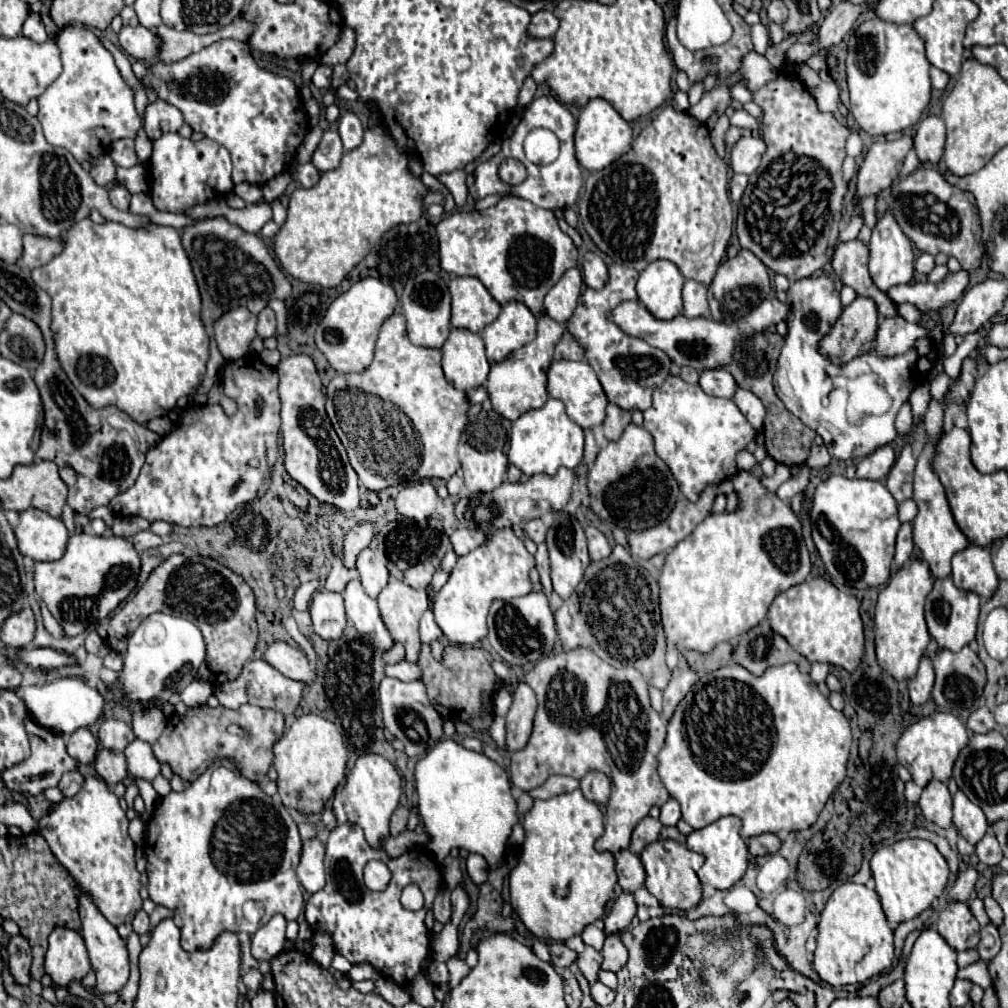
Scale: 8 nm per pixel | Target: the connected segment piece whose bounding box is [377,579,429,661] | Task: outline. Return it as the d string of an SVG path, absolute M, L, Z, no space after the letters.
M389 579L387 587L377 597L381 619L391 633L391 637L405 647L405 659L417 661L421 639L419 639L419 619L423 611L429 609L427 591L413 589L399 579Z

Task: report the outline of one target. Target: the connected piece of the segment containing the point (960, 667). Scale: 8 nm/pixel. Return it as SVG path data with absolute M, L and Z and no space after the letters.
M963 647L957 653L943 649L939 655L935 655L933 667L937 673L937 679L935 679L935 687L933 687L931 695L939 707L951 709L951 711L953 709L973 709L977 705L977 701L983 699L983 689L987 683L985 667L979 661L977 653L971 651L969 647Z

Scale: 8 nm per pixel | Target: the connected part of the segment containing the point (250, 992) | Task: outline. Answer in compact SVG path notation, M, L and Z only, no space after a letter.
M249 969L249 971L243 975L243 983L245 983L245 987L247 987L245 997L247 997L249 1001L261 991L261 981L263 981L263 975L259 973L259 969Z

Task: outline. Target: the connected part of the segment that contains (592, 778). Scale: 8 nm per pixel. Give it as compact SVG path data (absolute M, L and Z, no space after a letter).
M589 771L581 779L581 791L583 791L583 795L587 799L595 801L595 803L607 803L609 789L611 789L609 777L603 775L603 773L599 773L599 771Z

